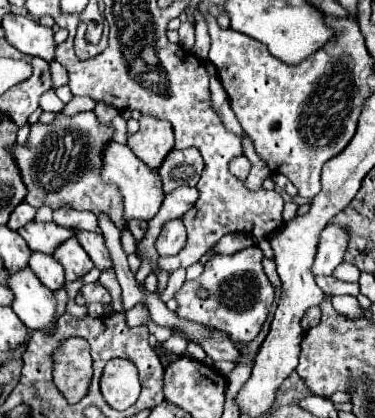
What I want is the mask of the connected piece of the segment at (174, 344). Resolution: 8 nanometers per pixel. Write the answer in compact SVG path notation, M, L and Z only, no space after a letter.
M169 337L169 339L163 343L163 347L165 347L167 351L173 351L173 353L177 353L177 355L185 355L185 353L187 353L187 345L189 345L189 341L183 339L183 337Z

